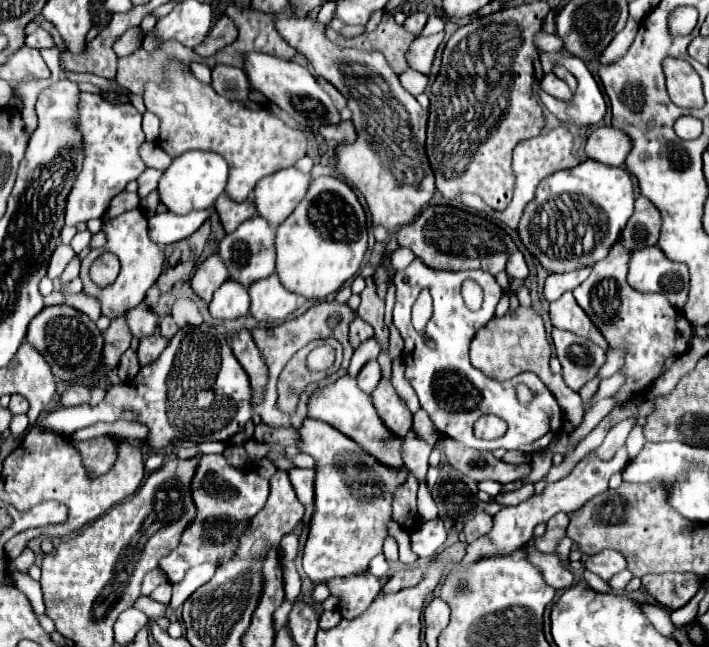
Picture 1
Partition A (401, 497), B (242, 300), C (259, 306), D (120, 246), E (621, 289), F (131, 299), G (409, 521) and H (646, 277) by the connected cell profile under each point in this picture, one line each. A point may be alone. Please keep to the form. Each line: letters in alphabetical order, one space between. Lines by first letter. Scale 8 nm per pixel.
A G
B
C
D F
E
H

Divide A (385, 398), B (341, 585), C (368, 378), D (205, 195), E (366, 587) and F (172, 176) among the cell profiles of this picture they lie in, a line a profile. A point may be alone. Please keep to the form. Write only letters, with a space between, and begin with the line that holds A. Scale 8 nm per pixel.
A
B E
C
D F

